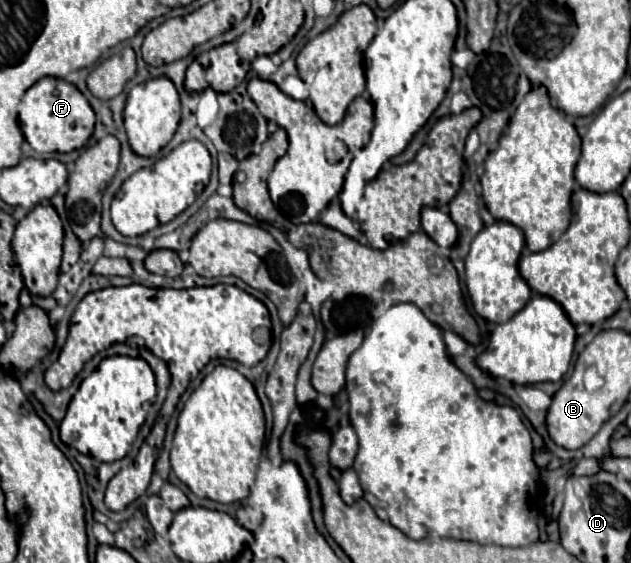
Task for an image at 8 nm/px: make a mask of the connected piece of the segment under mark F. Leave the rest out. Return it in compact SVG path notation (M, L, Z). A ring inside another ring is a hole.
M41 78L33 84L19 104L19 126L25 140L37 152L71 152L87 144L93 134L95 114L85 96L69 82L59 78Z

